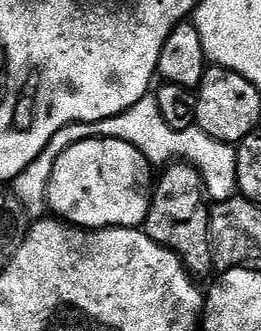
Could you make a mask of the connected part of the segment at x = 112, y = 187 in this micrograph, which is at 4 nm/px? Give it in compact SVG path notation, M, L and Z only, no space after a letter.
M120 139L82 140L57 160L48 180L50 211L76 227L136 228L147 220L153 195L153 166L131 143Z

